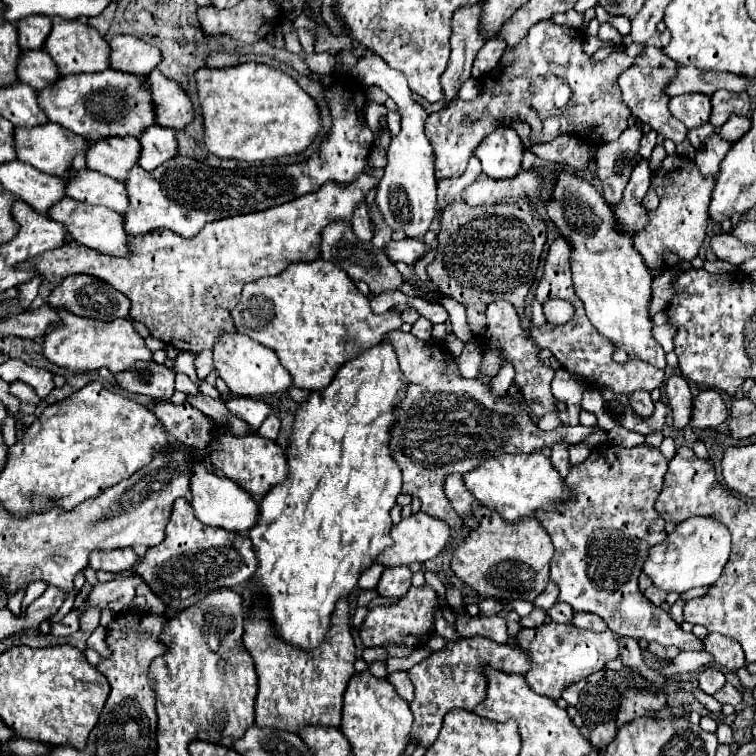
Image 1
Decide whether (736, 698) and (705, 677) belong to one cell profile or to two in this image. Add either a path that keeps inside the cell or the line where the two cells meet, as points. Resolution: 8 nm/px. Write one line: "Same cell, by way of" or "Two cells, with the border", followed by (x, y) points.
Two cells, with the border (714, 695), (727, 682)

